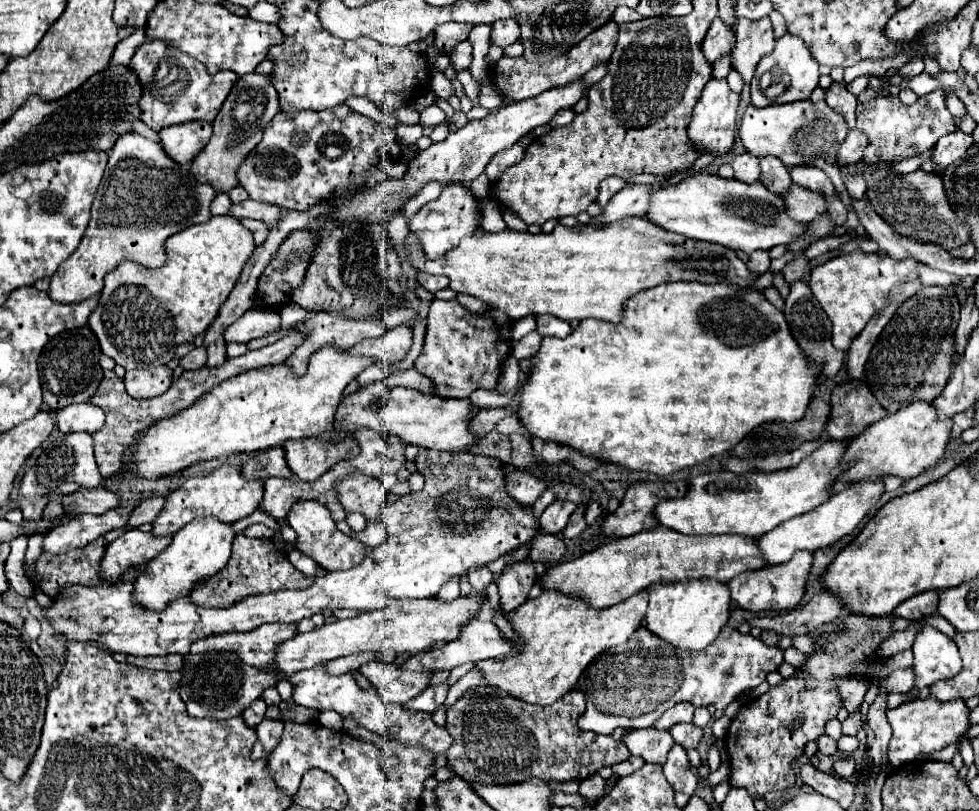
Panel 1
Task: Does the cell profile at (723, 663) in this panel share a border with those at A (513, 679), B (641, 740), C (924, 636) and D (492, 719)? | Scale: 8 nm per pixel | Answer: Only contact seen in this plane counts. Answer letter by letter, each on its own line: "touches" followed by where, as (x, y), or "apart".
A: touches (604, 651)
B: touches (641, 728)
C: apart
D: touches (583, 713)

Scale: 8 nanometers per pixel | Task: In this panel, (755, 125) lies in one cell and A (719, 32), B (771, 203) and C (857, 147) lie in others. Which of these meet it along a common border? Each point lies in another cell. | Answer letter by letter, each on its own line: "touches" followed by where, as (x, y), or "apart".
A: apart
B: apart
C: touches (839, 147)

